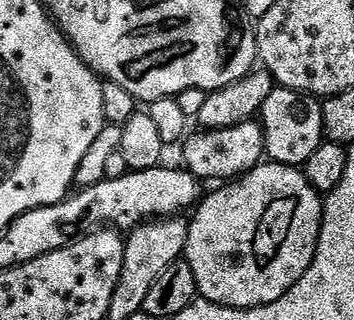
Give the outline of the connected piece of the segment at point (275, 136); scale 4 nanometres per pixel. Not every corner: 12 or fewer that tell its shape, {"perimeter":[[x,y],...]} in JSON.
{"perimeter":[[274,86],[265,155],[300,168],[325,139],[321,103]]}

